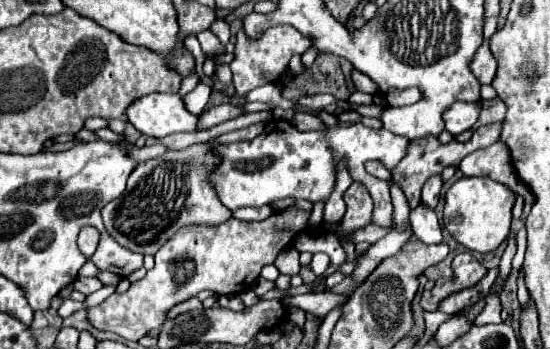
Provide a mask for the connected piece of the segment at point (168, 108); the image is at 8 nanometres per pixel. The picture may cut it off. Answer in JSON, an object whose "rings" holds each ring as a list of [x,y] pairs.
{"rings":[[[193,72],[189,78],[185,78],[177,94],[149,94],[131,102],[131,106],[127,106],[127,122],[131,122],[141,134],[155,138],[195,130],[197,116],[187,112],[181,98],[183,94],[191,92],[198,81],[198,75]]]}

